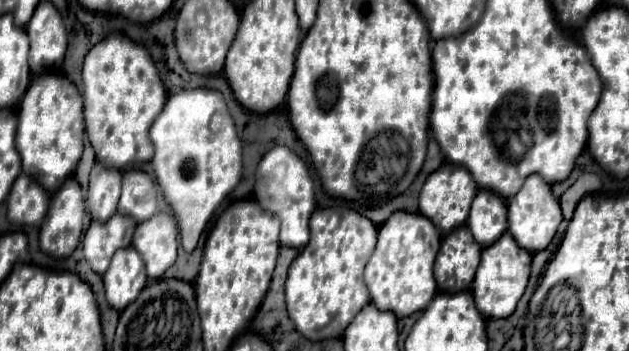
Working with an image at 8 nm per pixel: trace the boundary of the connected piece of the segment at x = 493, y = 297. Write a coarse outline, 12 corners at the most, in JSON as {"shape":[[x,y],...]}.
{"shape":[[509,233],[481,251],[473,299],[507,319],[525,293],[531,253]]}

